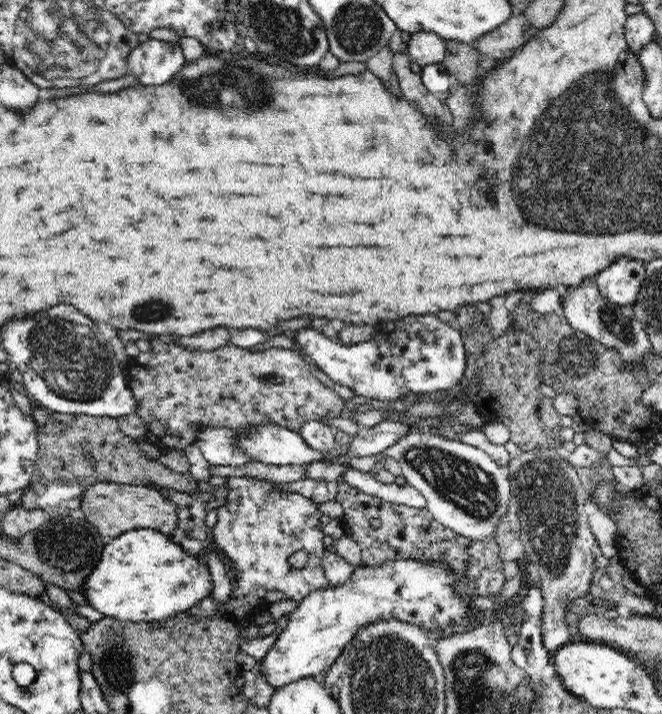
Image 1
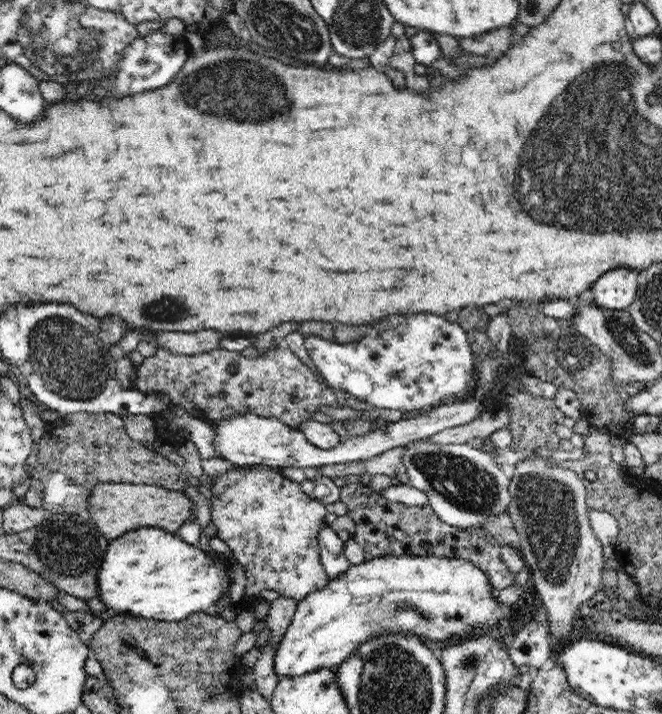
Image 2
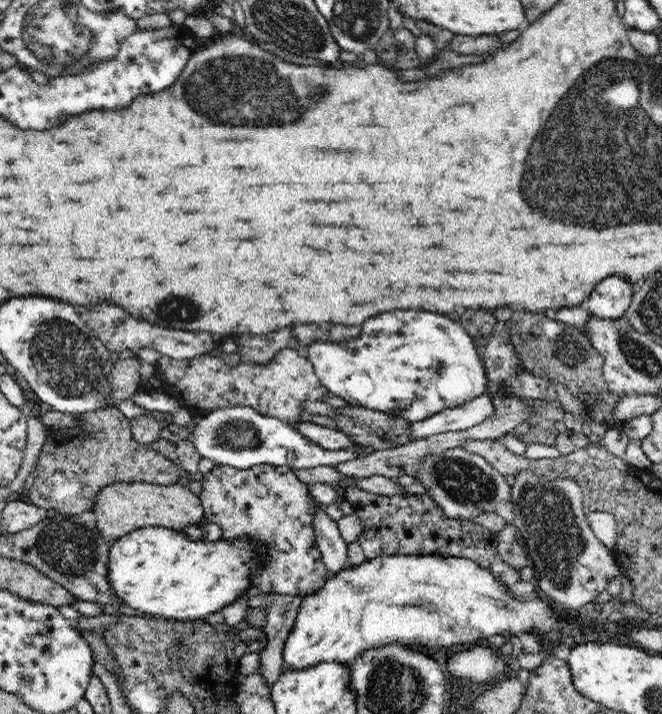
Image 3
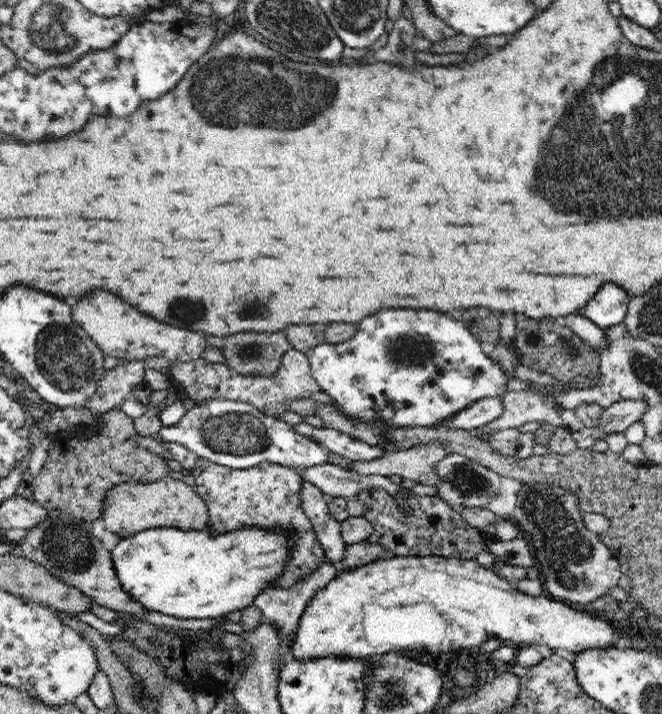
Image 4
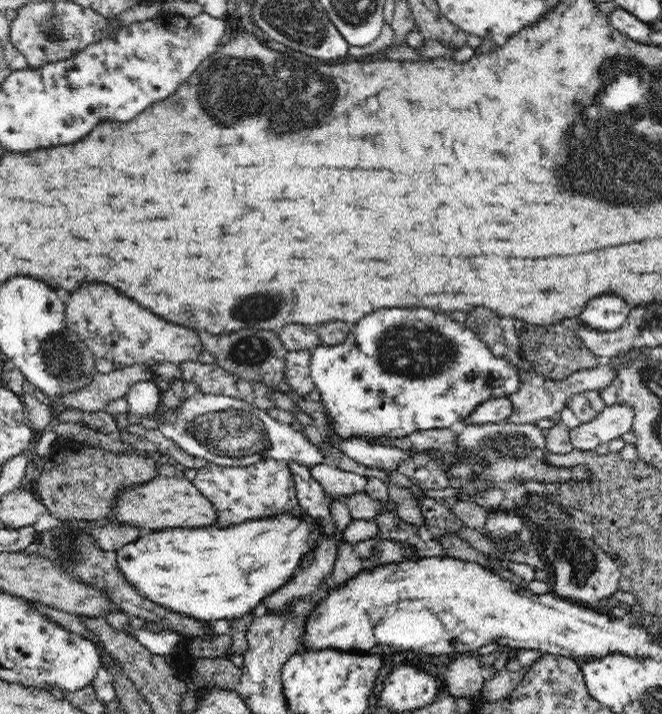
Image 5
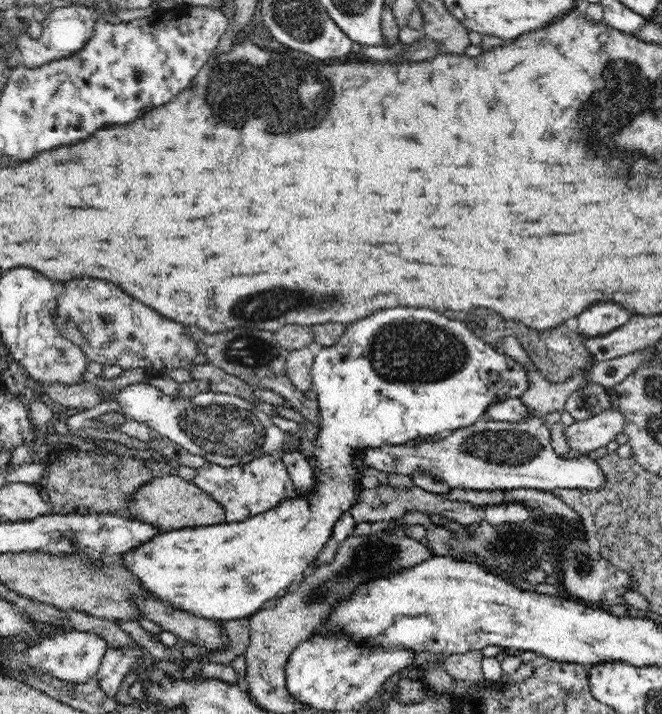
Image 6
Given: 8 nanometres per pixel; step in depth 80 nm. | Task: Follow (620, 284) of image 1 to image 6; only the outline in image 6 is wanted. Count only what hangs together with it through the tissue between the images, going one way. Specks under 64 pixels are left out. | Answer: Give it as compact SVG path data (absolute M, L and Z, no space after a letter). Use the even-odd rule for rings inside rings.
M592 304L578 316L577 334L583 338L599 338L624 326L631 317L624 308L616 308L616 304Z

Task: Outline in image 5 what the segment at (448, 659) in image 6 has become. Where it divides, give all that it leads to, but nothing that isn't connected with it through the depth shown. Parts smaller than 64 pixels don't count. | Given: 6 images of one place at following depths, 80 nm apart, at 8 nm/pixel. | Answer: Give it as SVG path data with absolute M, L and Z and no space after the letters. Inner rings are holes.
M462 654L447 665L445 682L452 697L474 697L484 686L485 678L481 671L479 656Z

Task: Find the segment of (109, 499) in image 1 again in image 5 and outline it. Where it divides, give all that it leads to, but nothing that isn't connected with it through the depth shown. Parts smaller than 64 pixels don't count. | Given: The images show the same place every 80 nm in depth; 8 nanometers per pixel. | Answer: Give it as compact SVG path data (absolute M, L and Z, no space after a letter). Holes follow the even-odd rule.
M159 475L148 482L118 491L116 506L109 518L122 525L136 526L148 532L169 528L210 527L215 525L218 515L214 506L194 487L192 481L184 476Z

